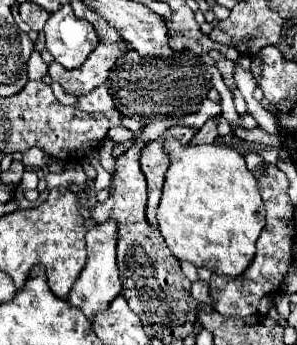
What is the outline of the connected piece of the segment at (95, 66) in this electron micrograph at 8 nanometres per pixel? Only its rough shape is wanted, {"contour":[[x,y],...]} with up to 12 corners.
{"contour":[[125,42],[97,44],[79,68],[51,62],[47,74],[83,96],[107,80]]}

